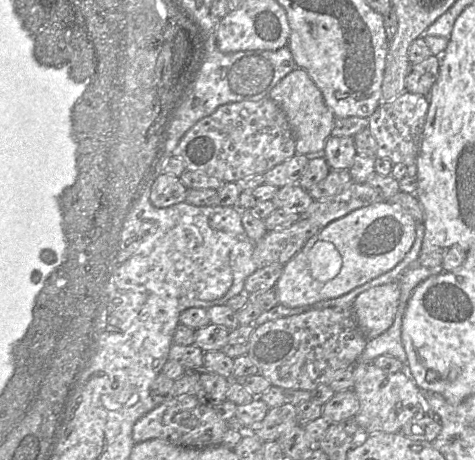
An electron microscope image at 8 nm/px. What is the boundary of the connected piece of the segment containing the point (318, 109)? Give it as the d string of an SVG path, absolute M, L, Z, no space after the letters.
M295 68L272 88L268 97L282 109L286 116L295 137L296 153L309 157L322 155L336 117L326 105L321 91L307 72L301 68Z

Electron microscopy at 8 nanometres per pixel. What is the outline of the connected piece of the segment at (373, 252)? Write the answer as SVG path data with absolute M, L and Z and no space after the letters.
M381 198L330 222L284 264L274 288L279 304L300 307L337 298L392 270L412 248L416 225L410 214Z

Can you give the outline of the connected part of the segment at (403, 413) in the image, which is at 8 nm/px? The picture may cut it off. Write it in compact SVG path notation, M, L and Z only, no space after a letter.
M357 361L352 367L354 376L353 390L360 408L354 416L360 430L368 434L380 432L399 432L401 427L417 415L427 414L431 408L421 389L412 380L405 368L396 373L387 373L376 367L373 362Z

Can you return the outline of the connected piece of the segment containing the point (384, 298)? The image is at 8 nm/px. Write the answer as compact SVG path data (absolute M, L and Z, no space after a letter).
M399 281L369 288L355 298L351 307L367 339L382 334L393 324L399 298Z

